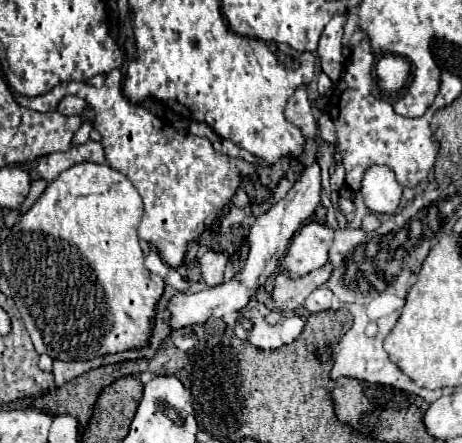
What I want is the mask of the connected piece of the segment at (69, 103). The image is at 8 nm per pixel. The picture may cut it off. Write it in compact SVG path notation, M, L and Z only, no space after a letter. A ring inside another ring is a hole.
M64 97L58 103L56 111L62 113L62 115L66 115L66 117L70 117L70 115L80 115L84 111L84 107L86 107L84 99L80 99L80 97Z

